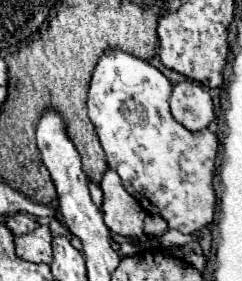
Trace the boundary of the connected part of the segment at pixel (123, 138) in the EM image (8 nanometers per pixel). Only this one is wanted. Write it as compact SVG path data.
M108 49L100 57L92 73L92 87L88 91L88 113L106 153L108 167L120 175L124 189L140 203L146 213L160 215L168 223L168 227L178 229L184 235L192 235L194 231L210 225L214 219L216 193L212 187L212 179L216 171L214 161L218 153L218 137L214 131L210 133L210 129L192 133L178 125L168 107L170 93L170 81L154 65L122 49Z

